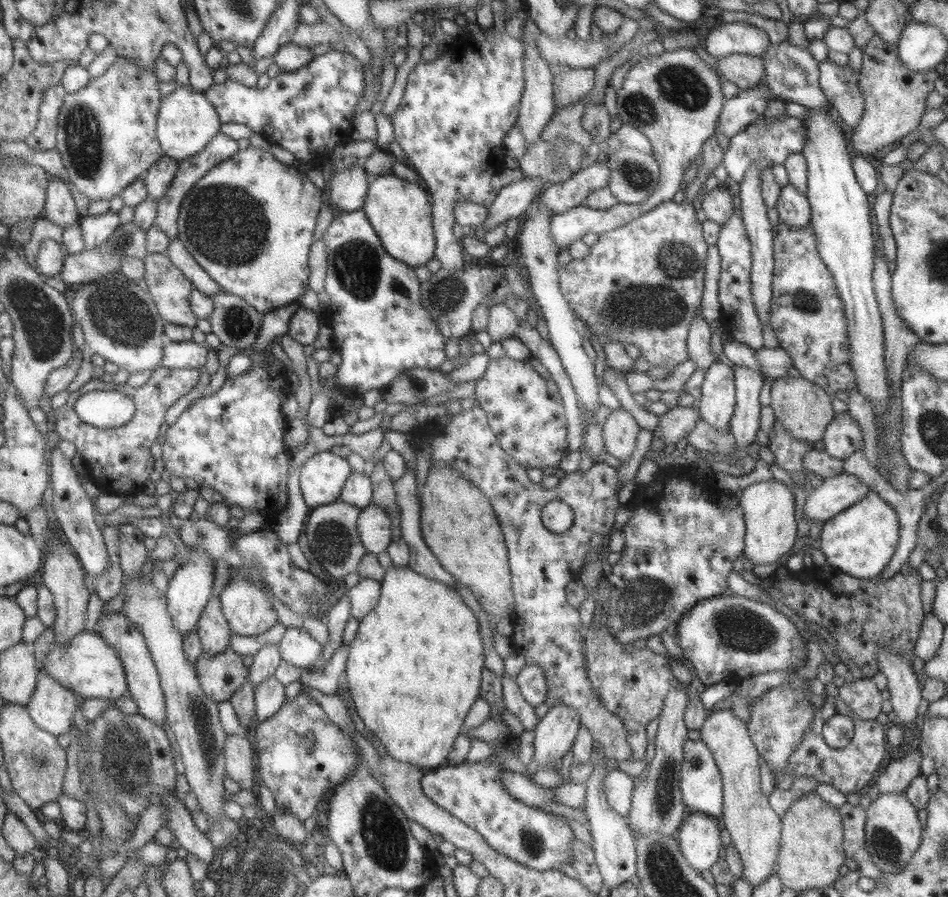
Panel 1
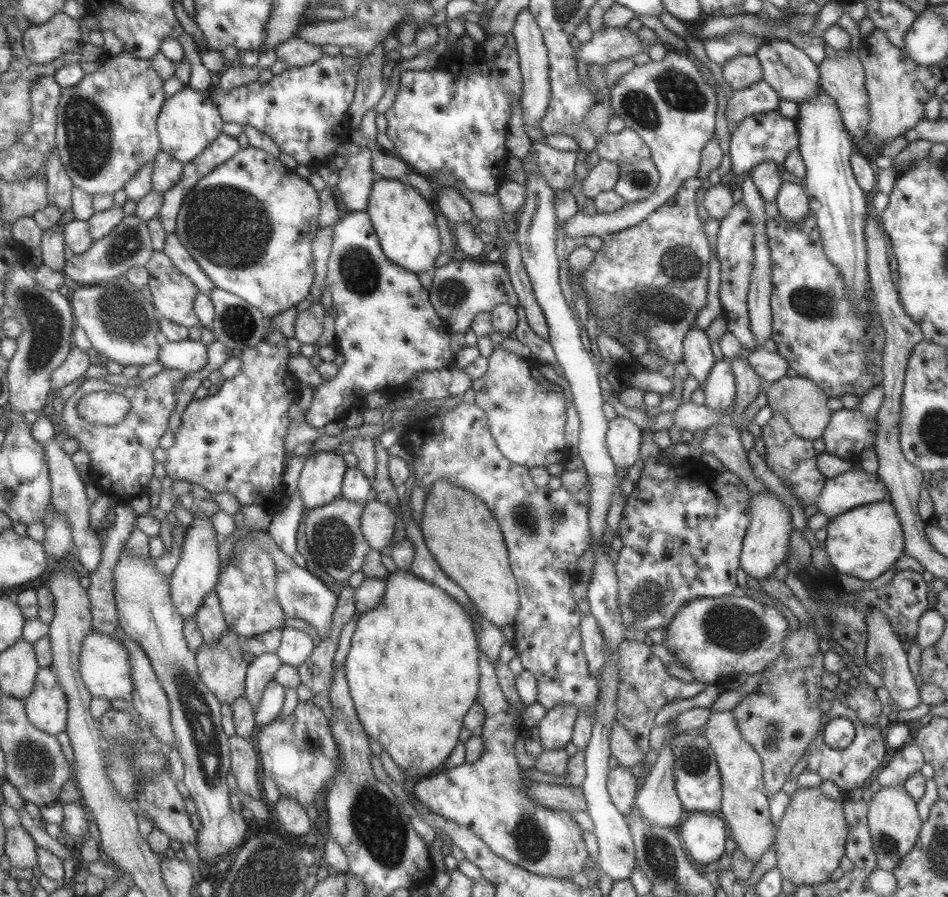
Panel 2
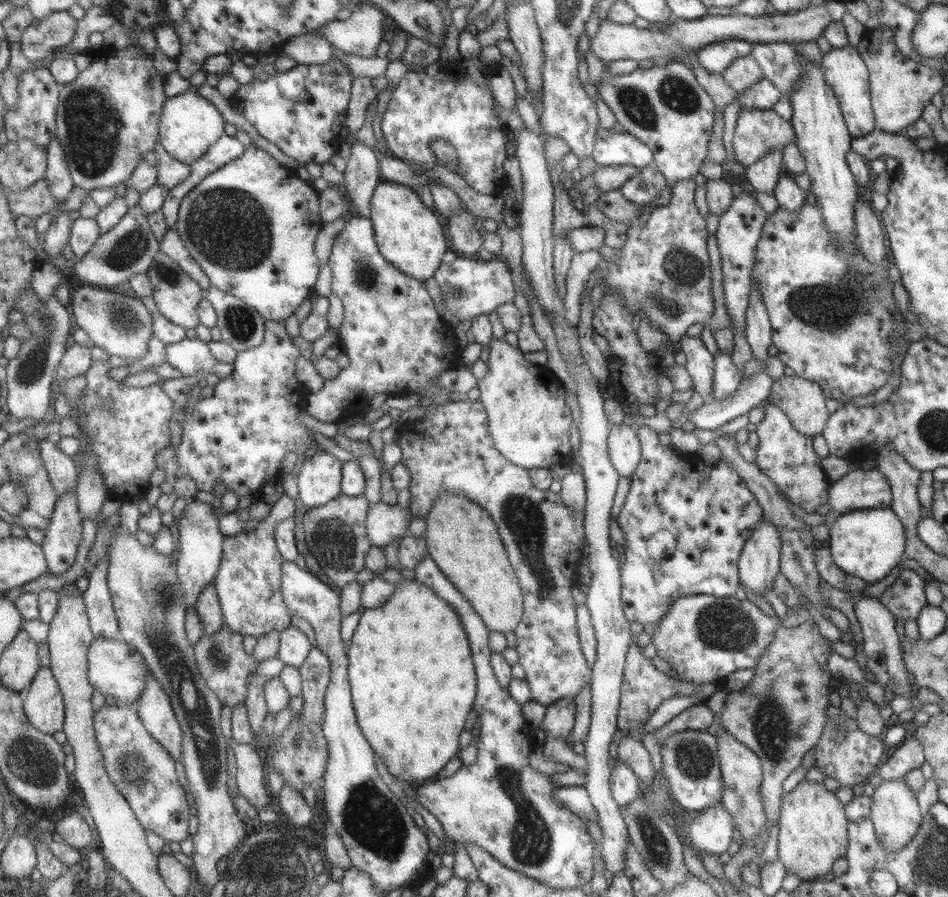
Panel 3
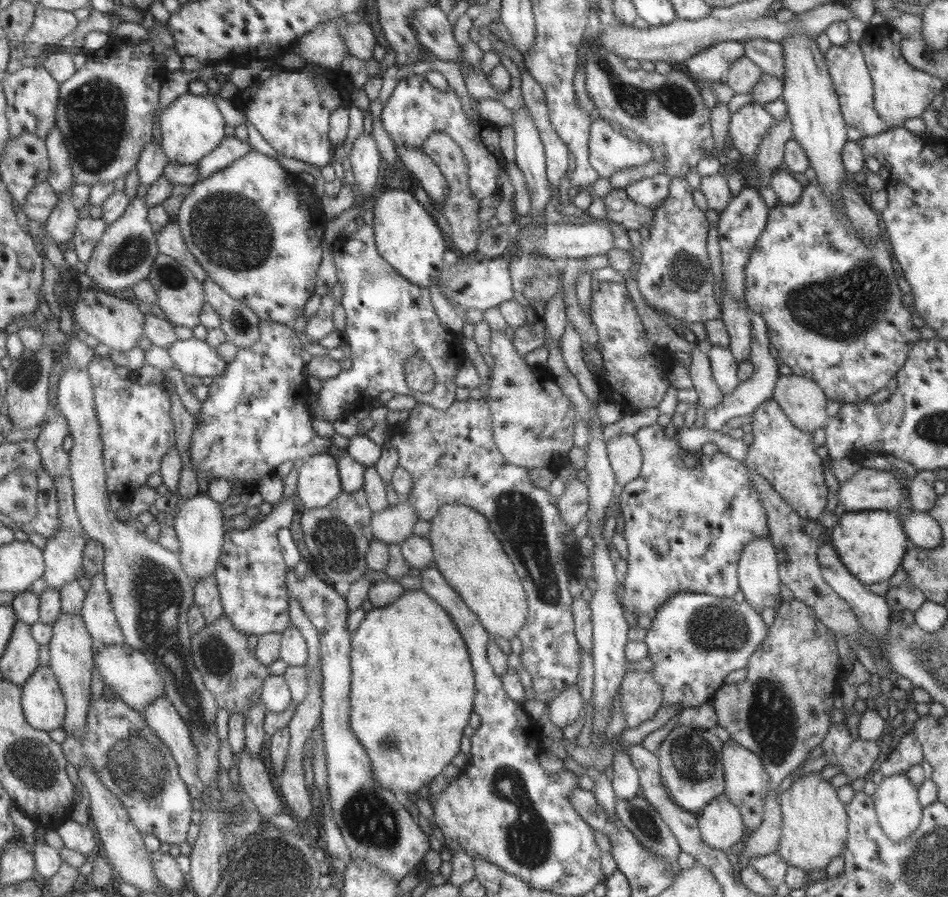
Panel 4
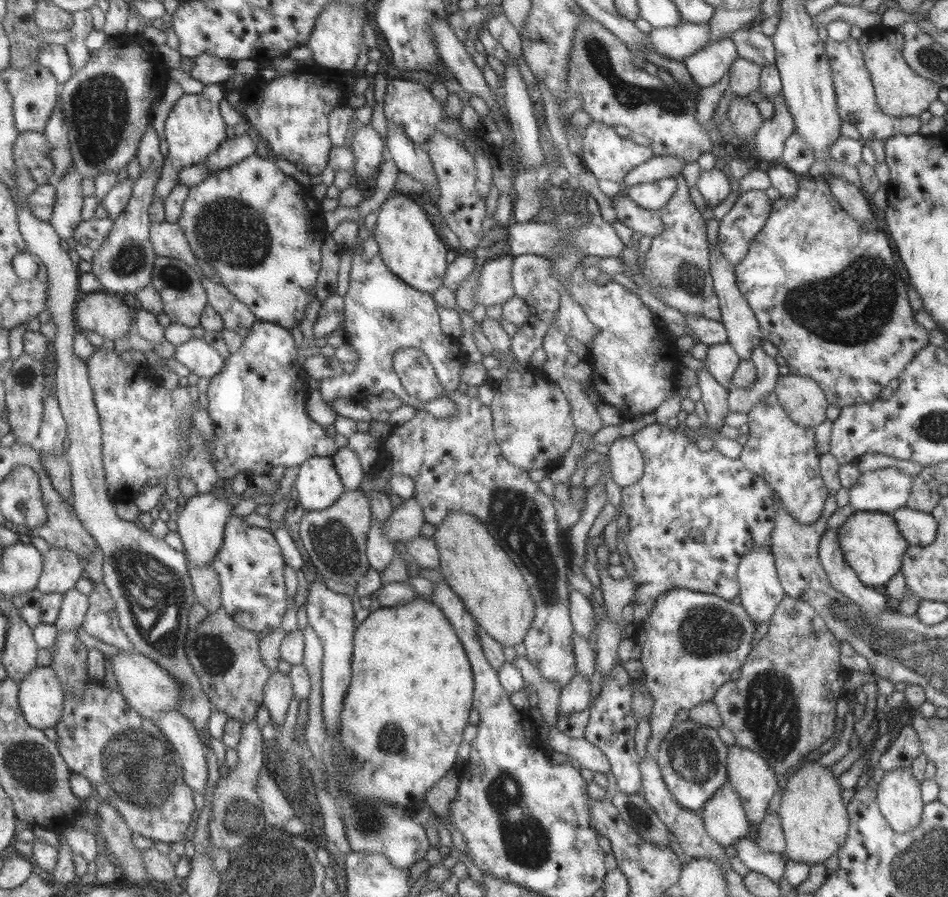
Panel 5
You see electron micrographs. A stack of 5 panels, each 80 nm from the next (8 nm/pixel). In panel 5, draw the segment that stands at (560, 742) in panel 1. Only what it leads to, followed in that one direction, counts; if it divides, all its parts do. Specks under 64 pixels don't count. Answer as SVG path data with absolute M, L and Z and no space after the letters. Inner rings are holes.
M575 674L570 682L567 682L559 692L559 705L556 716L569 716L575 712L588 709L591 698L590 682L583 680L583 676Z

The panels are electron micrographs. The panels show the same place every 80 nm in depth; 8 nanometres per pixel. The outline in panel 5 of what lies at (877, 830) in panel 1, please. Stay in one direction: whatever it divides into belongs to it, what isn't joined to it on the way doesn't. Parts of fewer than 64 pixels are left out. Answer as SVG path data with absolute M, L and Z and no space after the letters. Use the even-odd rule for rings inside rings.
M910 767L894 768L884 772L875 792L878 811L888 822L893 832L907 832L918 825L924 804L921 802L920 782L917 782L917 779L913 776Z

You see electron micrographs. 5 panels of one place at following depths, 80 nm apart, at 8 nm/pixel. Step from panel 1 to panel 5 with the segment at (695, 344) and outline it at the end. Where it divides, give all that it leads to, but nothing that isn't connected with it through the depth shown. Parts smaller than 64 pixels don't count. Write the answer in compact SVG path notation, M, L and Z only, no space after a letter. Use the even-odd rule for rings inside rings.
M700 366L695 370L698 376L697 386L701 391L701 402L706 412L706 428L710 428L719 433L724 425L723 418L730 412L727 397L728 389L721 386L706 370L705 366Z

